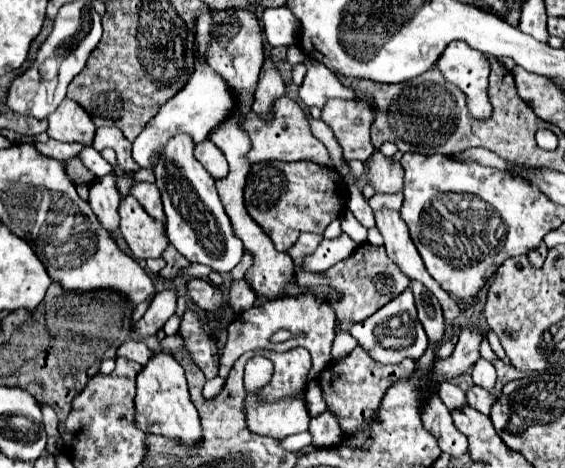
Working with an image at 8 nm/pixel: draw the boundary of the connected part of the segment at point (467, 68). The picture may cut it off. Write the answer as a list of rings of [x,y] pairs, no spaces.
[[[452,41],[436,67],[446,81],[454,83],[466,95],[470,111],[482,113],[482,119],[490,117],[490,99],[486,93],[490,63],[484,53],[472,49],[466,41]]]

